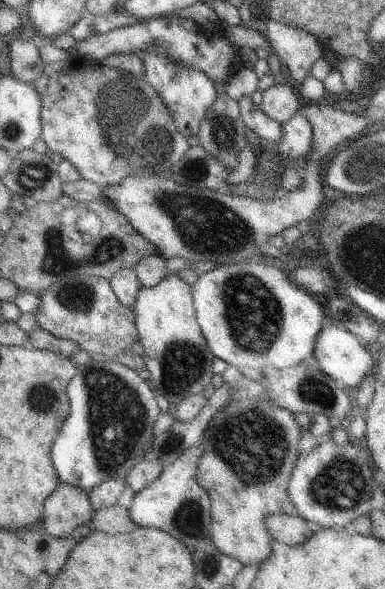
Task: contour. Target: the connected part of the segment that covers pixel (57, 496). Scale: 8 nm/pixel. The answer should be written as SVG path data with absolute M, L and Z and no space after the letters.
M60 483L44 505L43 532L56 538L66 538L78 526L90 524L94 514L88 492L71 484Z

